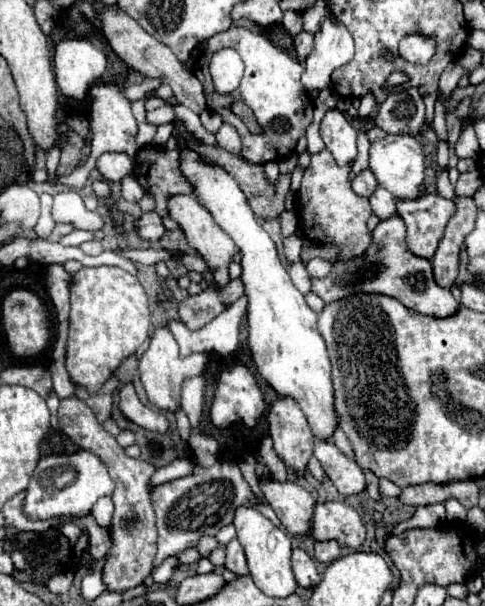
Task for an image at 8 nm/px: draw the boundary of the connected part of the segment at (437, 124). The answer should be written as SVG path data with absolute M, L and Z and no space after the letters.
M441 100L435 102L435 120L433 120L431 128L435 130L435 134L437 134L439 138L445 140L445 136L447 136L447 128L445 128L445 110L443 110L443 106L441 106Z

